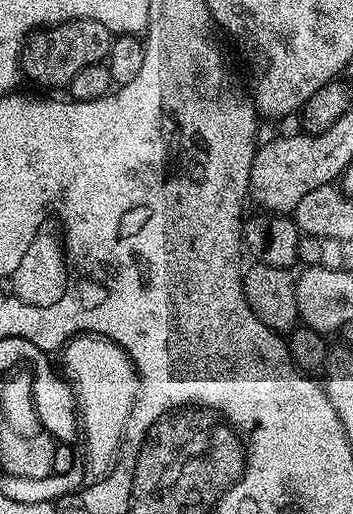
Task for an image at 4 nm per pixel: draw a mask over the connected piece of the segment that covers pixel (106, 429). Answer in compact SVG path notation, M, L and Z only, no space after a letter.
M102 329L79 330L75 336L65 342L59 356L61 356L59 365L63 370L63 376L73 388L74 395L77 397L77 408L80 410L80 428L83 430L83 443L85 441L84 484L80 488L85 493L89 493L89 489L97 489L97 485L105 485L105 481L111 480L113 473L117 473L117 469L121 466L121 460L125 458L125 445L129 445L129 421L133 421L133 413L137 413L137 401L141 401L141 389L145 389L145 381L141 377L141 365L137 365L137 357L133 357L133 353L129 353L129 349L125 349L125 345L121 345L121 341L117 341L117 337L104 333Z

